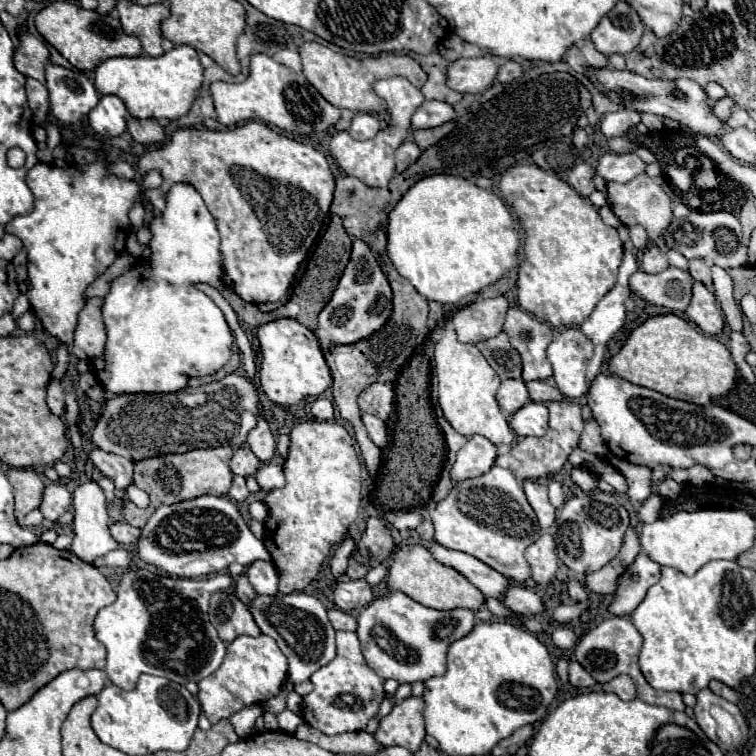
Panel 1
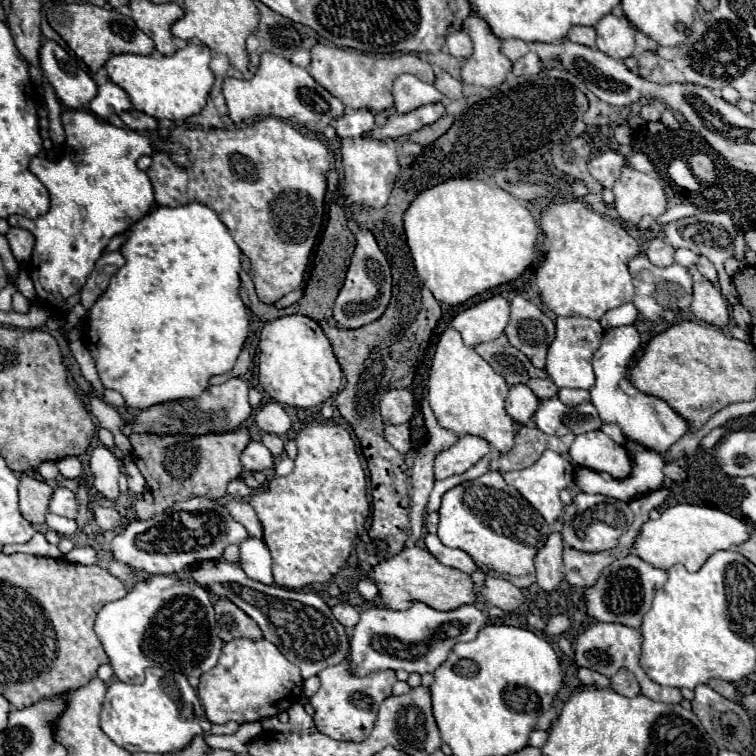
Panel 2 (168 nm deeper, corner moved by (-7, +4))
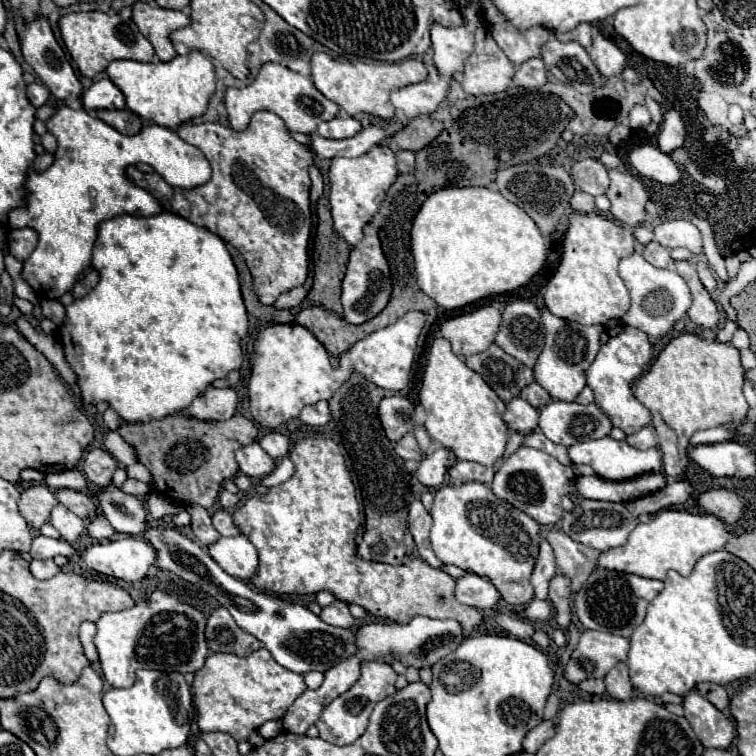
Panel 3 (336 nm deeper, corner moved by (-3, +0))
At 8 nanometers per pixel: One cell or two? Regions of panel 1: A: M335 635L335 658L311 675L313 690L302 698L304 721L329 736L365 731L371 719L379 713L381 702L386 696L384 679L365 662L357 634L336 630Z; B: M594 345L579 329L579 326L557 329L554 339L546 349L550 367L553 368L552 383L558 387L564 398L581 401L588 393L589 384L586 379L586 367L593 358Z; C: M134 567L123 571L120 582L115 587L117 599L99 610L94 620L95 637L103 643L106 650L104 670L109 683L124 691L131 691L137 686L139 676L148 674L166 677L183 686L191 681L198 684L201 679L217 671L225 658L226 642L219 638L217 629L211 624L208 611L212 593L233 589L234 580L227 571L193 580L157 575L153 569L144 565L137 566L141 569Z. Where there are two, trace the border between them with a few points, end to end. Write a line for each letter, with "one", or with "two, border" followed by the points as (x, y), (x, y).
A: one
B: one
C: one

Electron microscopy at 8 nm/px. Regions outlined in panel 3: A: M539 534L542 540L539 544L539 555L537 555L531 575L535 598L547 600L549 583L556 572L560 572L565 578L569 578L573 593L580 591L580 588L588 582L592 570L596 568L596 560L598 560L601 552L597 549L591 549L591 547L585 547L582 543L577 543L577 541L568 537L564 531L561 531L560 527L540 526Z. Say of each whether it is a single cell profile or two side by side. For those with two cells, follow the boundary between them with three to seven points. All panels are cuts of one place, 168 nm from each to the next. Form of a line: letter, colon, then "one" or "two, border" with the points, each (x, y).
A: two, border (542, 539), (550, 545), (555, 556), (558, 571)

